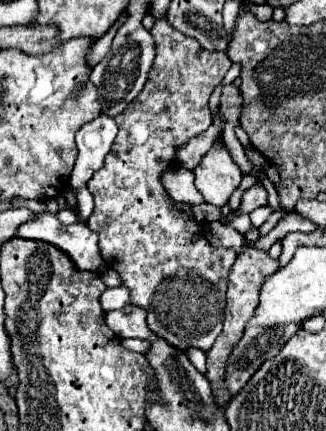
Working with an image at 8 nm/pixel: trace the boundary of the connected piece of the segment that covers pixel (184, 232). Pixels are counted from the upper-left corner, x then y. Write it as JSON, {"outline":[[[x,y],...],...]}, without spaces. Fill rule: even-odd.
{"outline":[[[156,19],[152,27],[152,37],[156,41],[156,59],[150,71],[150,77],[132,105],[120,115],[116,115],[118,135],[116,141],[104,159],[104,165],[88,181],[88,191],[94,197],[94,213],[88,219],[88,229],[98,233],[98,247],[104,261],[120,275],[122,285],[130,289],[130,299],[134,305],[146,311],[148,329],[170,343],[176,349],[198,347],[208,351],[216,337],[220,335],[224,323],[224,301],[228,289],[228,275],[234,265],[236,253],[224,247],[212,247],[206,241],[206,227],[180,211],[172,211],[172,197],[164,191],[160,177],[162,173],[176,163],[176,151],[182,143],[206,131],[212,123],[208,99],[212,91],[222,83],[232,61],[226,53],[204,51],[196,39],[176,31],[166,23],[166,19]],[[136,121],[148,125],[148,135],[138,139],[128,127]],[[136,137],[138,143],[130,143]]]}

